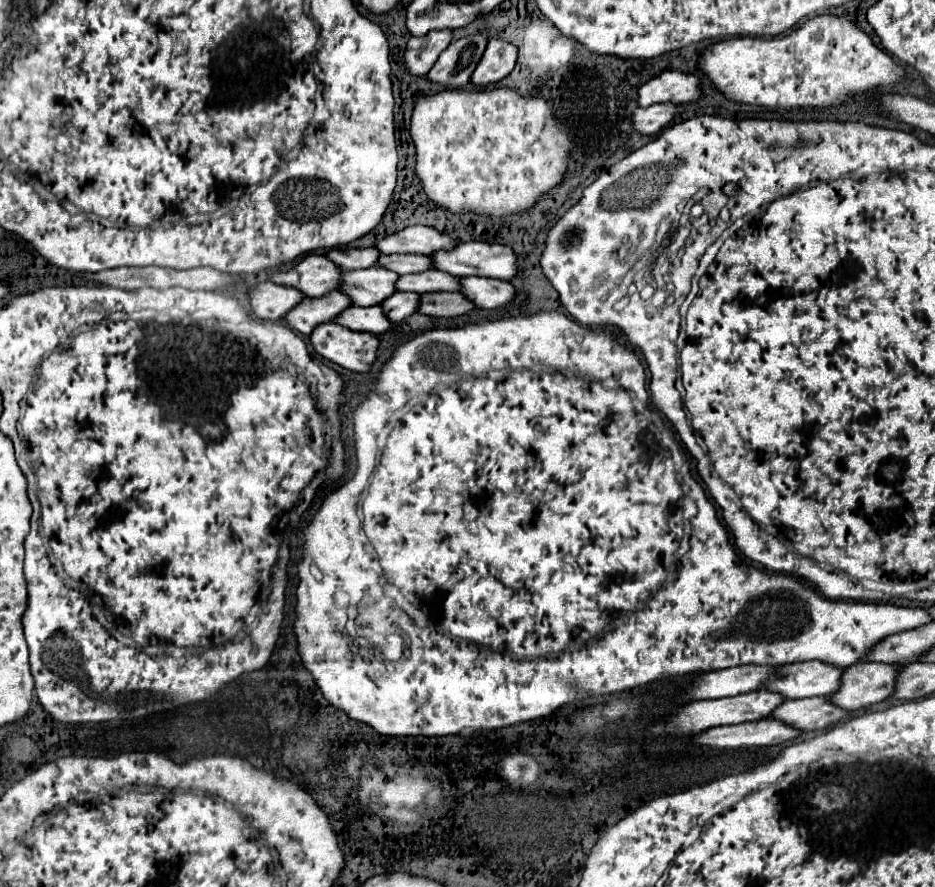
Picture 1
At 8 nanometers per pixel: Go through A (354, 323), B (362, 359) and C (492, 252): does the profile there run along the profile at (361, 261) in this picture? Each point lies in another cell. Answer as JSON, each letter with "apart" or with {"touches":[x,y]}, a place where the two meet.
{"A":"apart","B":"apart","C":"apart"}

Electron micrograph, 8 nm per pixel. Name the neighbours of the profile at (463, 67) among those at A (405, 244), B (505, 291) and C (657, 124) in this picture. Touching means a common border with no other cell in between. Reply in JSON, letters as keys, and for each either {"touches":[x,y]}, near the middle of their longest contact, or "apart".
{"A":"apart","B":"apart","C":"apart"}

